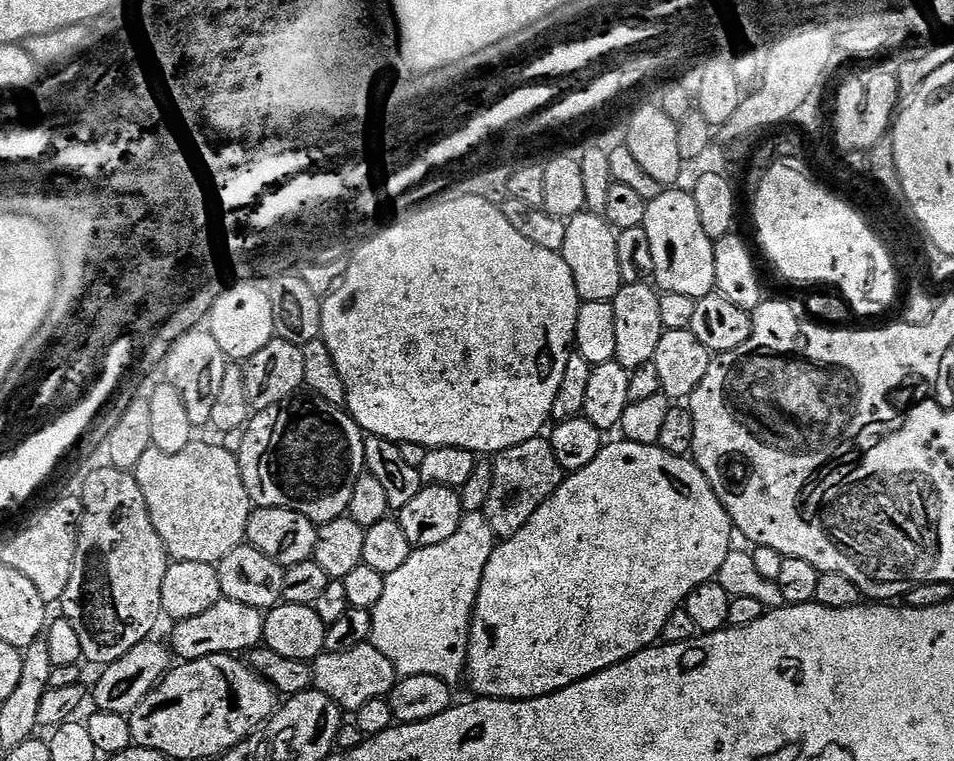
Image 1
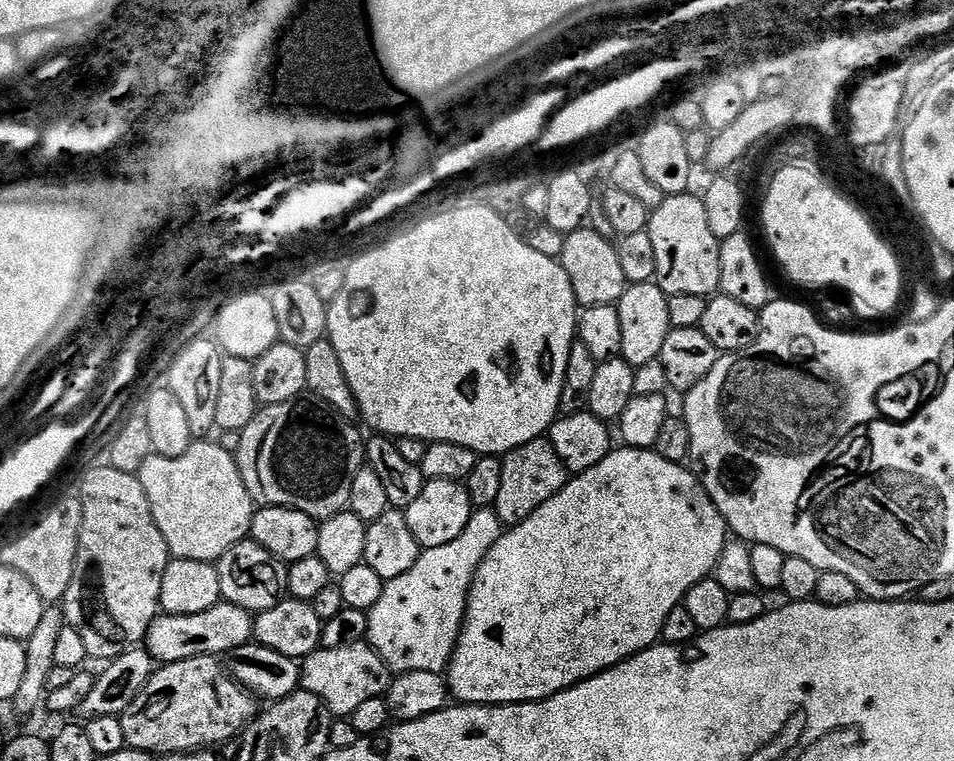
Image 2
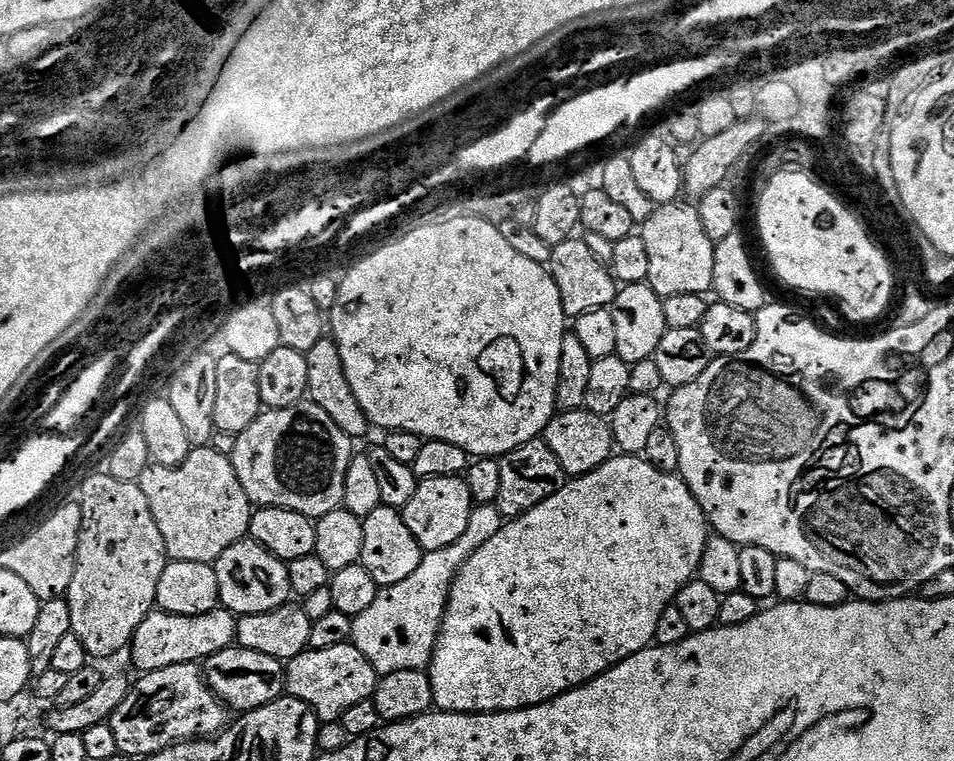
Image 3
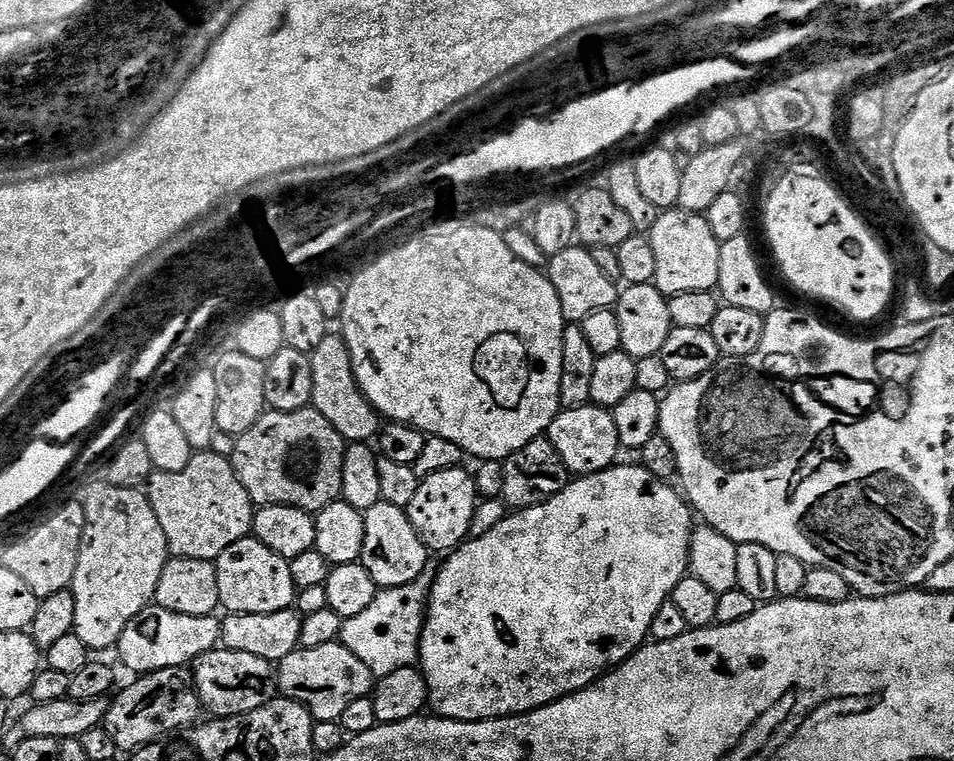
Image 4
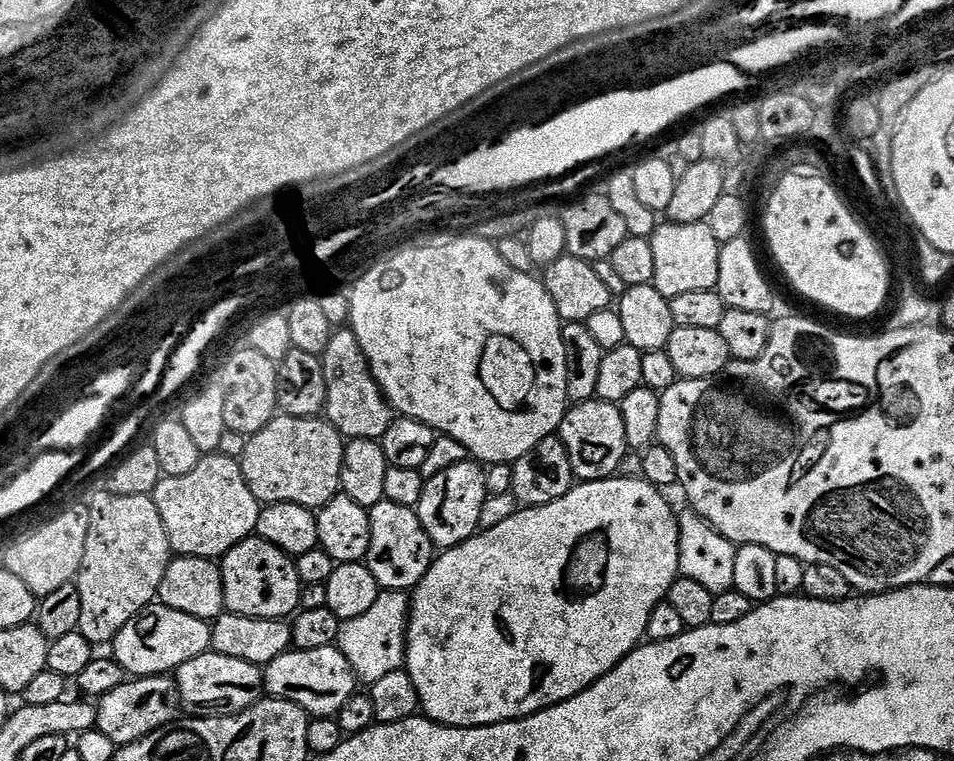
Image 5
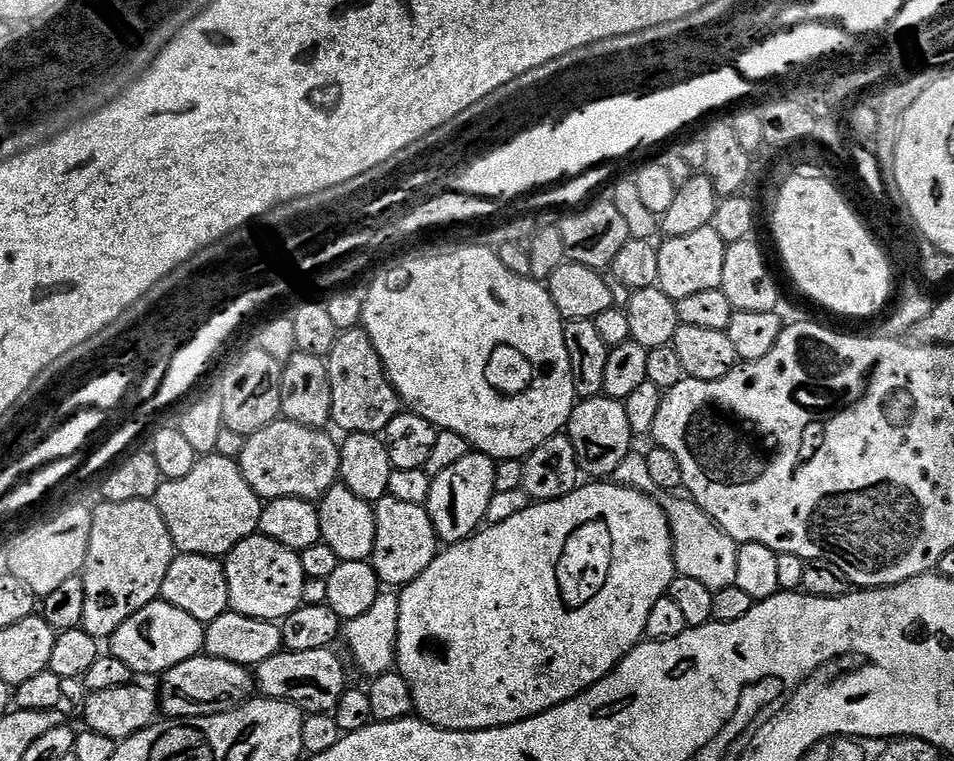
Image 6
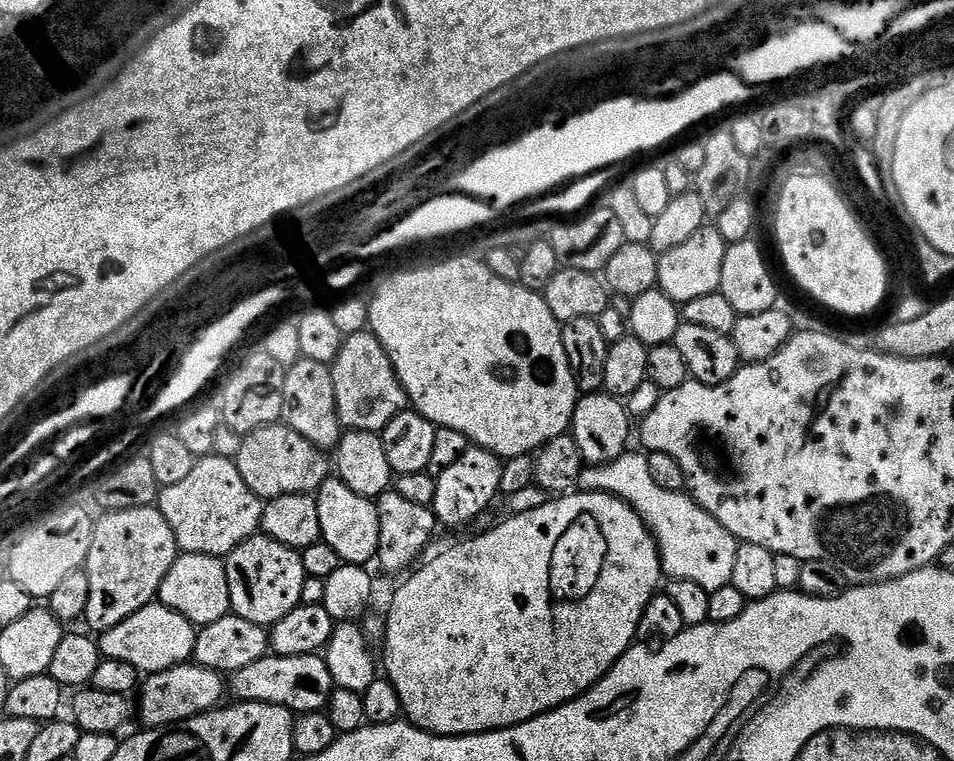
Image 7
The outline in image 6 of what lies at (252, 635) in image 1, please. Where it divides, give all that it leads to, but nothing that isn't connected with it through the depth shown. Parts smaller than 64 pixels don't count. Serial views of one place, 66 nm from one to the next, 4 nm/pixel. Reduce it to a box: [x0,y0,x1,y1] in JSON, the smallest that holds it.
[110,598,205,677]

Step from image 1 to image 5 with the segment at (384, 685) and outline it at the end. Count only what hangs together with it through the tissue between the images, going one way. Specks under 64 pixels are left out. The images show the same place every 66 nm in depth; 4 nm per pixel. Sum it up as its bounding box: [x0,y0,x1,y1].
[263,646,358,718]

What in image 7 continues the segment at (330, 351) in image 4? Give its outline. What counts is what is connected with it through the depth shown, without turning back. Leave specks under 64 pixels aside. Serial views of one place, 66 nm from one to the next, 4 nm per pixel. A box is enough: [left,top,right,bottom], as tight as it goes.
[330,330,409,434]

